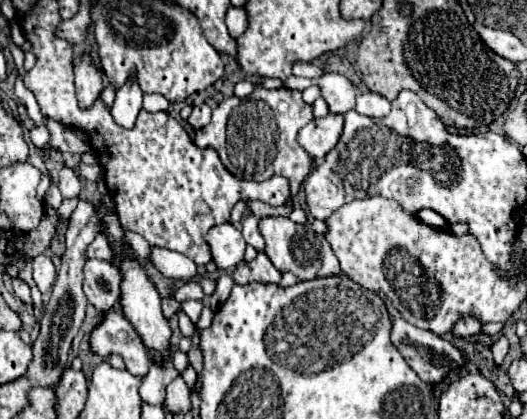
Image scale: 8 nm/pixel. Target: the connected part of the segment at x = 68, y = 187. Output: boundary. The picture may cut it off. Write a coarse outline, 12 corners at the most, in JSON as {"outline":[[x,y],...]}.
{"outline":[[70,167],[60,169],[64,199],[78,197],[80,179]]}

